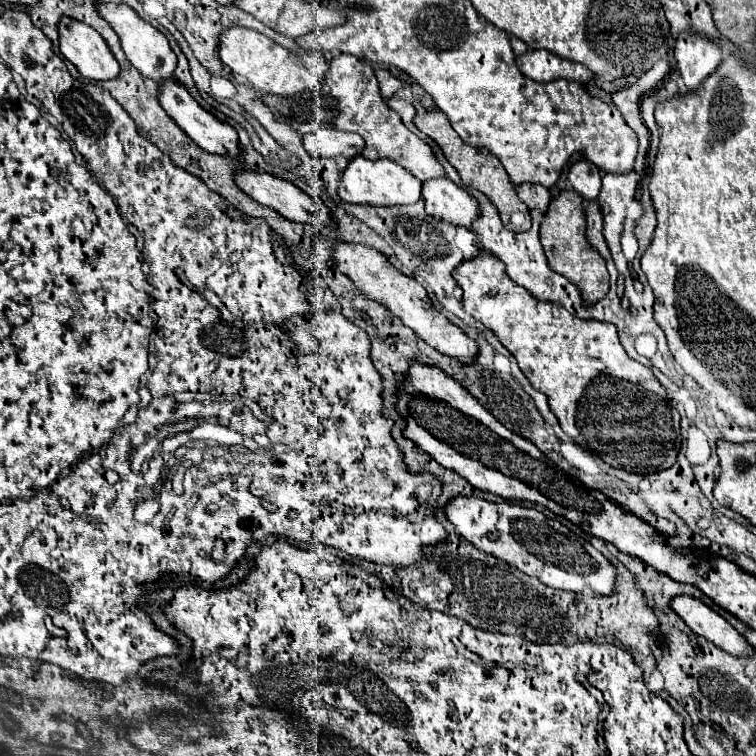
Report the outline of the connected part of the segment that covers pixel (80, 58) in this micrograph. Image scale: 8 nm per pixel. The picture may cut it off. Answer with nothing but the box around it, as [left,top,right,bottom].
[59,17,119,81]

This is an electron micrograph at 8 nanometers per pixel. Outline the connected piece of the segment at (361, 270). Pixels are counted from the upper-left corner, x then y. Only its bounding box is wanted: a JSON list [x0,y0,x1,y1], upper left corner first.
[333,243,479,365]

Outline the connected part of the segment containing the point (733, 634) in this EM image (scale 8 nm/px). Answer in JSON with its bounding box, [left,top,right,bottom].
[671,595,755,657]

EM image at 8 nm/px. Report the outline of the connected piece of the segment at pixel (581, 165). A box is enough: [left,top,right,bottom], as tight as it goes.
[567,159,601,201]

